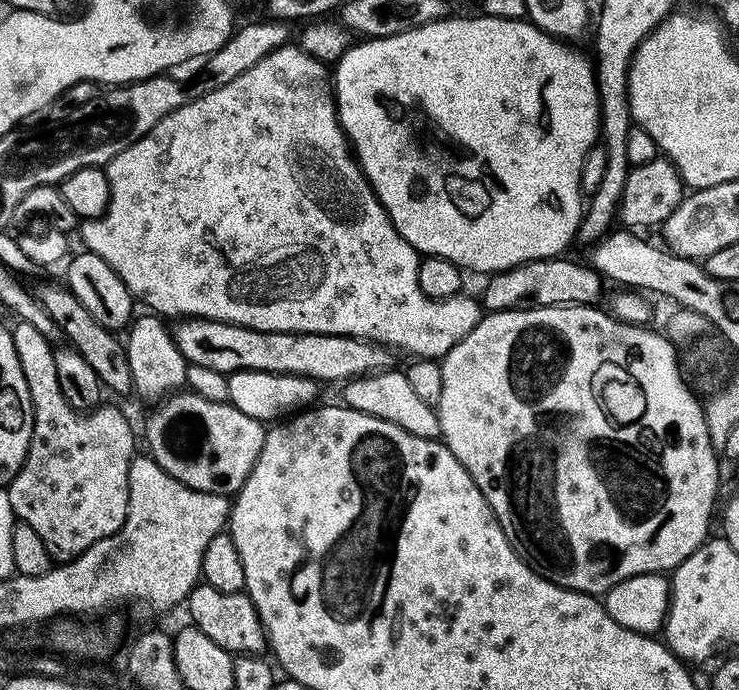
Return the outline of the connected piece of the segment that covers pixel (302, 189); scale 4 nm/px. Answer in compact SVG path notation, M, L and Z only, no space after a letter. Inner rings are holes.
M289 42L266 54L262 62L250 66L250 70L234 78L234 82L226 82L226 86L218 86L210 94L166 114L166 118L162 118L162 122L158 122L154 130L122 150L122 154L109 160L106 171L110 182L108 209L98 219L86 220L79 225L78 233L84 239L83 247L98 254L102 262L109 263L110 270L114 270L114 274L122 278L133 301L140 303L141 300L148 307L145 309L161 317L221 320L263 332L313 332L353 336L359 340L383 344L385 348L397 353L409 352L409 357L412 358L443 358L480 321L481 305L477 301L476 305L468 294L445 300L426 298L422 294L422 286L418 286L421 253L410 246L410 242L406 242L402 234L398 234L356 162L352 145L349 144L336 113L334 80L330 75L329 65L314 58L295 43Z

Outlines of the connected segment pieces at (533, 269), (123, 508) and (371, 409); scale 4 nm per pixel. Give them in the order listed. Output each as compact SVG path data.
M568 258L531 260L487 277L482 304L488 312L513 312L515 308L564 308L567 304L595 305L604 292L604 280L592 268Z
M25 320L13 323L11 330L18 362L22 362L22 374L26 374L26 386L30 386L32 403L32 437L28 453L16 477L6 485L12 514L19 523L28 524L30 530L42 538L53 558L71 558L122 526L128 513L128 471L137 451L136 440L127 418L116 408L101 406L86 413L74 411L66 398L62 398L62 390L58 390L52 357L54 346Z
M385 370L374 372L370 376L360 376L356 380L347 381L343 388L343 403L349 408L362 414L370 414L374 418L382 418L386 422L394 422L394 426L406 430L406 434L414 434L418 438L435 440L440 436L437 409L422 402L421 396L410 386L410 378L406 378L403 370Z

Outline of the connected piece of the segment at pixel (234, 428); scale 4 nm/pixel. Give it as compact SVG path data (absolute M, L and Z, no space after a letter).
M187 390L161 399L153 408L156 409L149 414L148 421L144 424L144 440L148 443L147 455L152 456L154 462L162 466L162 470L178 478L180 484L199 492L235 494L240 491L262 450L266 428L261 421L250 418L250 414L242 414L242 410L233 404L206 402L206 398L195 396Z

